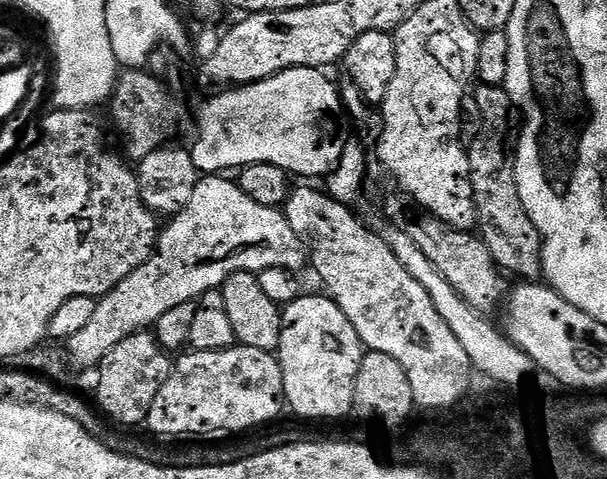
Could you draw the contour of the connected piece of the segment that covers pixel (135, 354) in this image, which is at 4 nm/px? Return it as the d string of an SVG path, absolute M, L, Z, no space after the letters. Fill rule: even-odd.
M151 330L139 331L118 341L118 345L114 345L114 349L110 349L110 353L106 353L106 357L102 357L100 362L100 376L96 379L95 406L113 424L123 425L128 429L139 428L136 426L139 423L141 426L147 420L150 405L154 405L158 389L166 385L173 366L169 352L161 347Z

